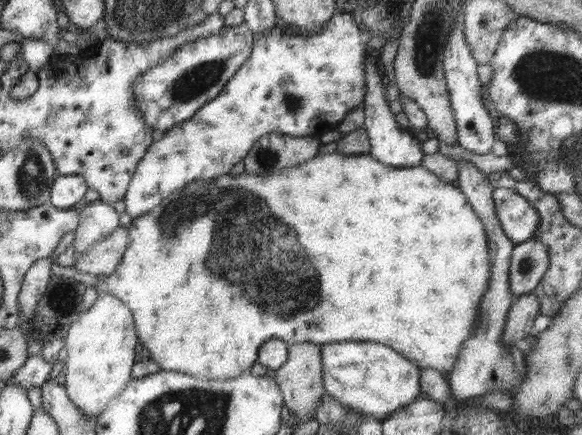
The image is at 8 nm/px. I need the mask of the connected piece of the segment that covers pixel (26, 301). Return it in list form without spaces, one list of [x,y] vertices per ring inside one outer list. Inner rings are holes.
[[[53,254],[34,263],[33,268],[25,274],[24,284],[21,286],[20,307],[22,323],[28,326],[28,320],[35,315],[36,305],[43,297],[44,289],[52,277]]]

